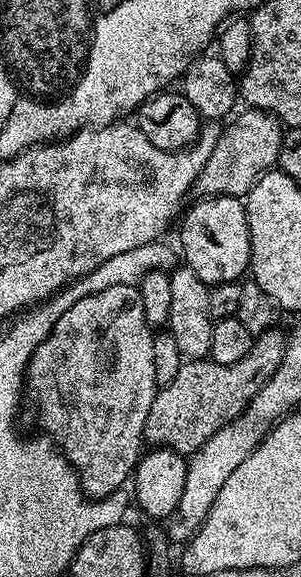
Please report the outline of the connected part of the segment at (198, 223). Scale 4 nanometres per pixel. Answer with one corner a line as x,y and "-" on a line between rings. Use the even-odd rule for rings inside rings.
202,197
189,211
186,209
185,223
181,226
181,250
185,253
184,265
189,266
209,287
224,282
235,282
241,273
249,270
249,225
245,215
245,204
240,198

